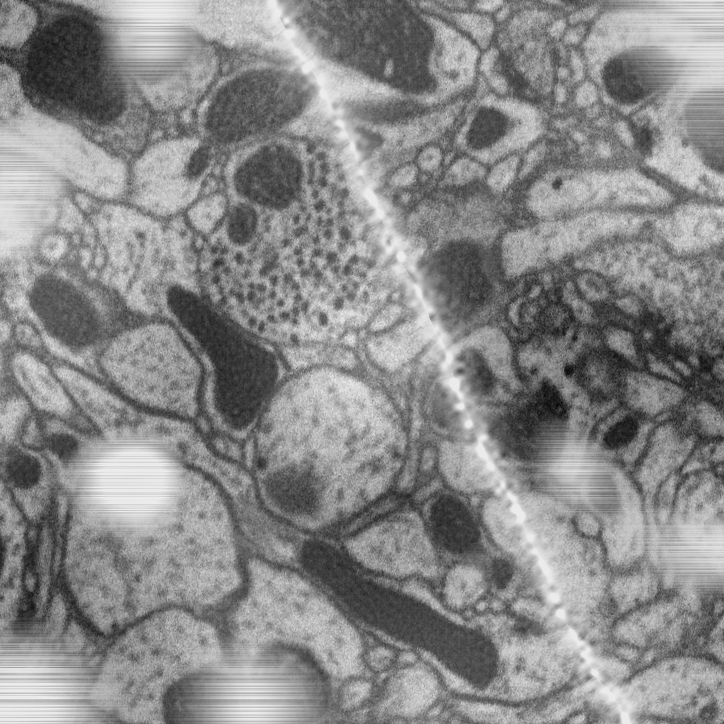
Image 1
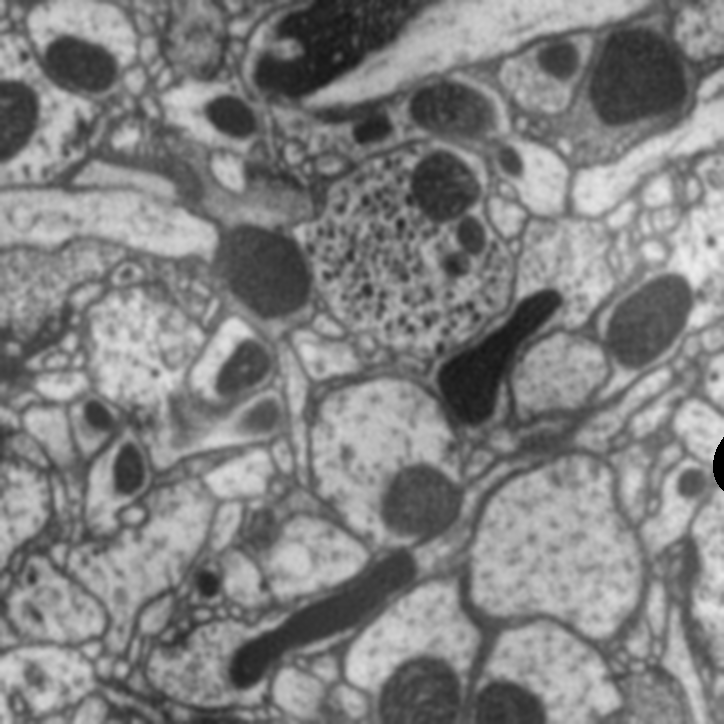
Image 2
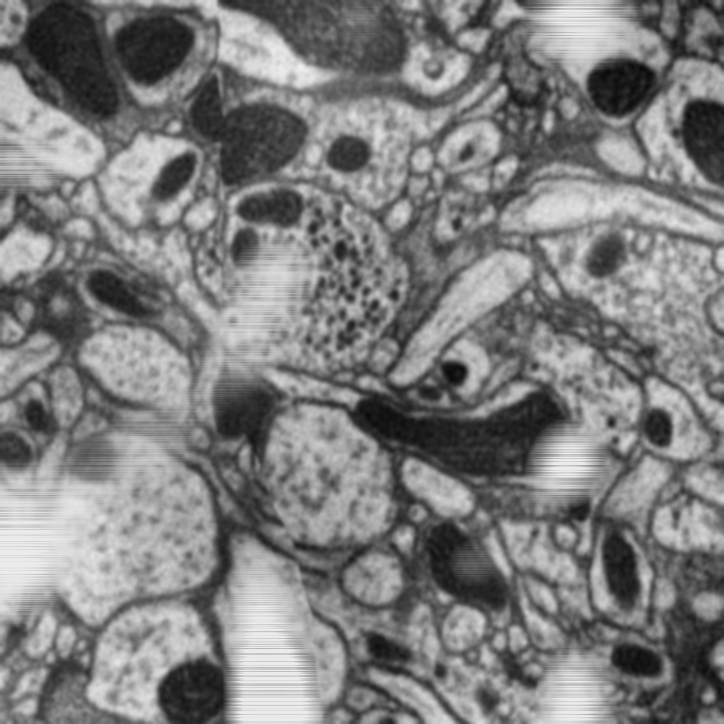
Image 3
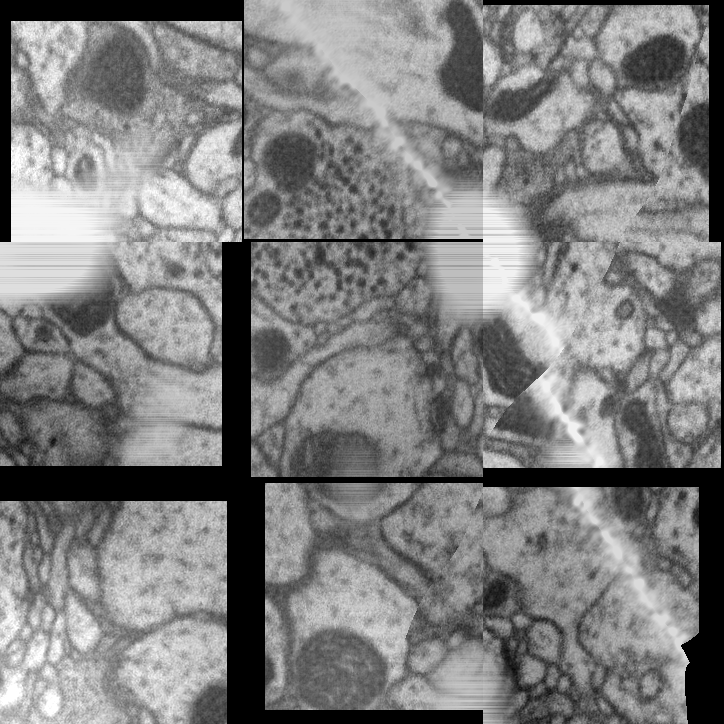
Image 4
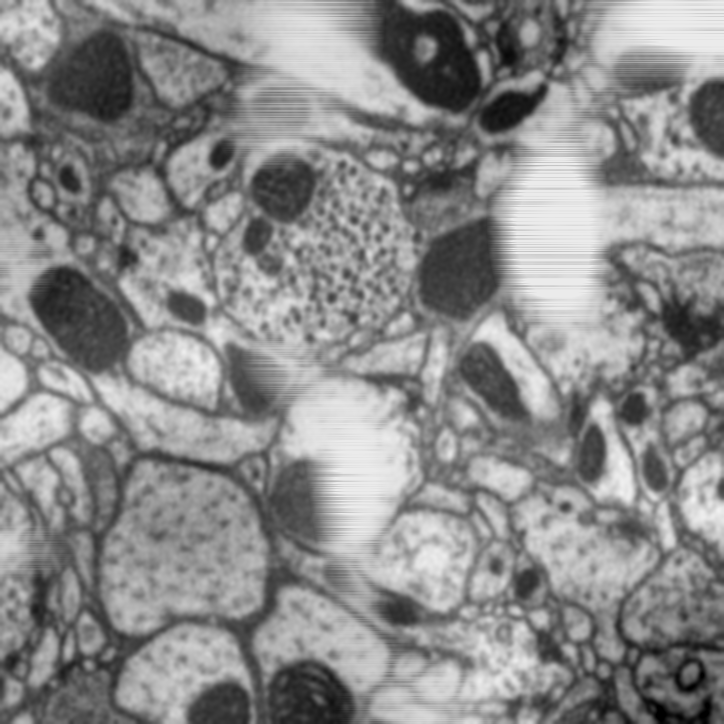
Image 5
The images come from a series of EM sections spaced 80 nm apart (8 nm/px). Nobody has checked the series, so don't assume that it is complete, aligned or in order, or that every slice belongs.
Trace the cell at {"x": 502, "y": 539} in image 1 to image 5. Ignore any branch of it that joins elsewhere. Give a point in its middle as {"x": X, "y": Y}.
{"x": 497, "y": 514}

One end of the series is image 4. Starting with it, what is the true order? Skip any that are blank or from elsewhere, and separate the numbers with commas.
4, 5, 2, 1, 3

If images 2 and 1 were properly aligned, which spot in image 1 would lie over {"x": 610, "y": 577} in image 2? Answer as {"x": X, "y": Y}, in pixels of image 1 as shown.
{"x": 108, "y": 567}

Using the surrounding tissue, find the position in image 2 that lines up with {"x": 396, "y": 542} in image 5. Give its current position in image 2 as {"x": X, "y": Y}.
{"x": 327, "y": 542}

